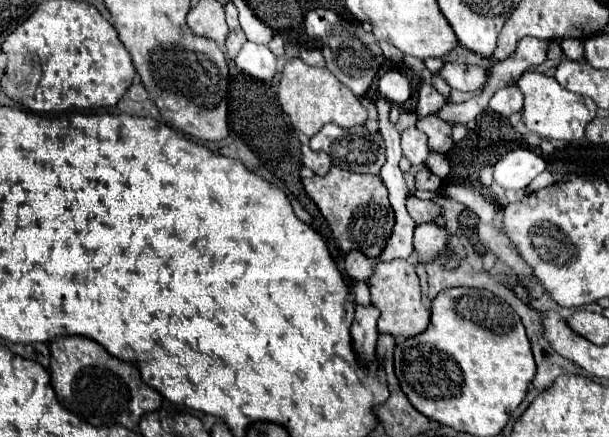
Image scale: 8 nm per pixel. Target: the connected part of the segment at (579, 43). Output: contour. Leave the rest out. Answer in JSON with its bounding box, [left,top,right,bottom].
[562,39,584,61]

